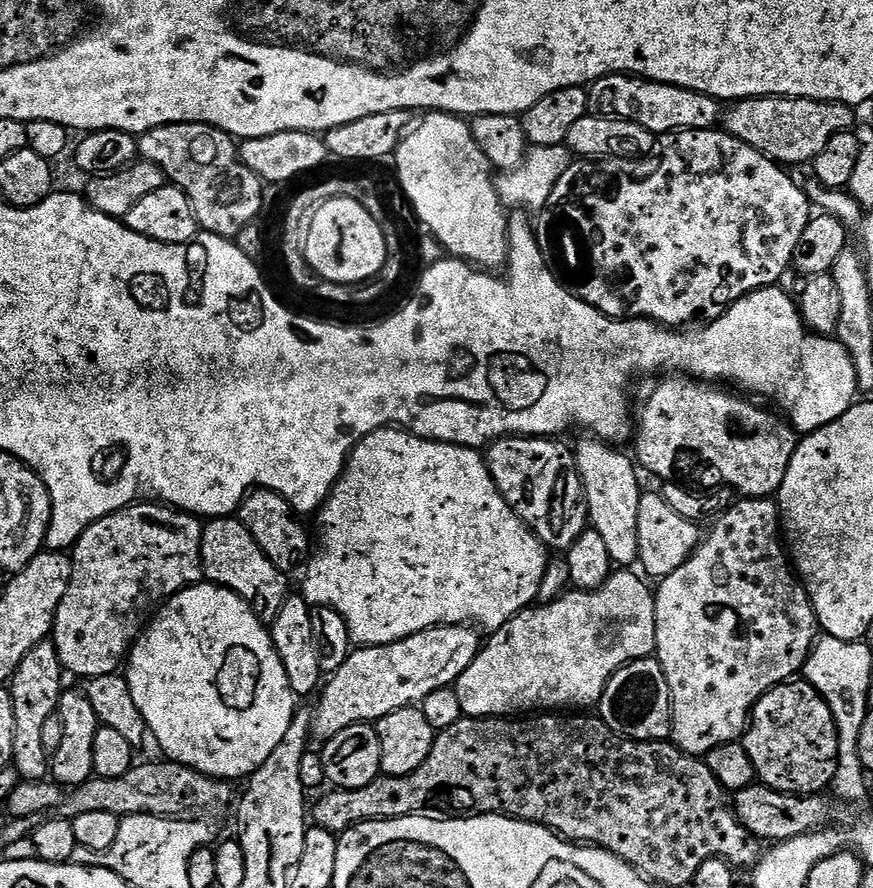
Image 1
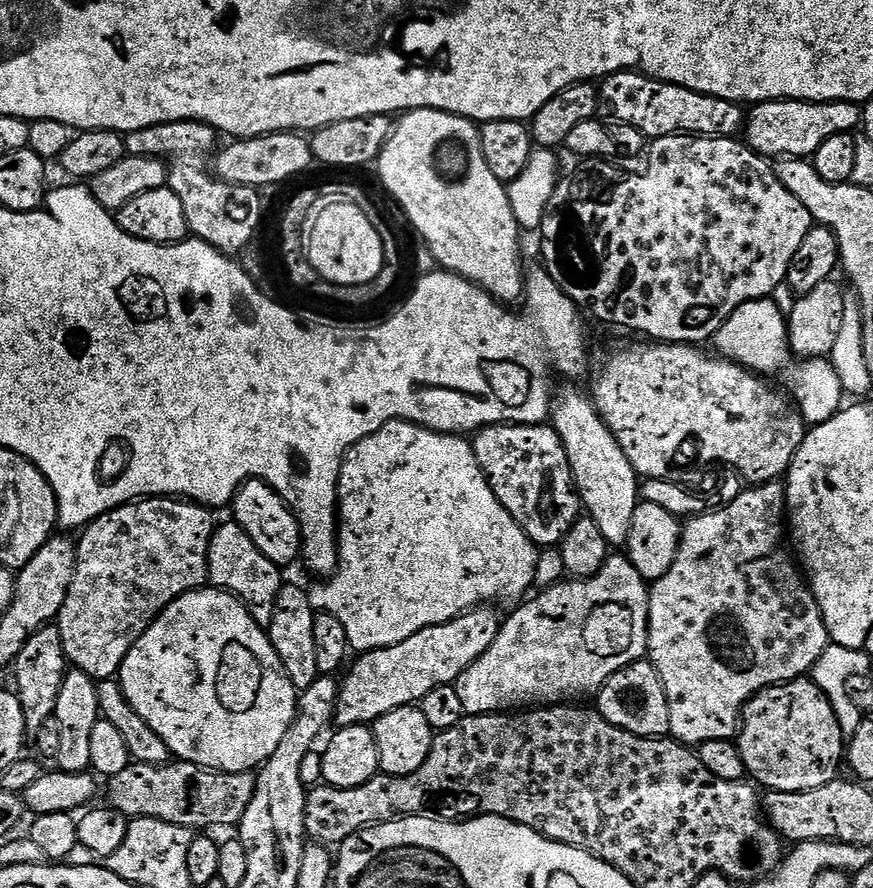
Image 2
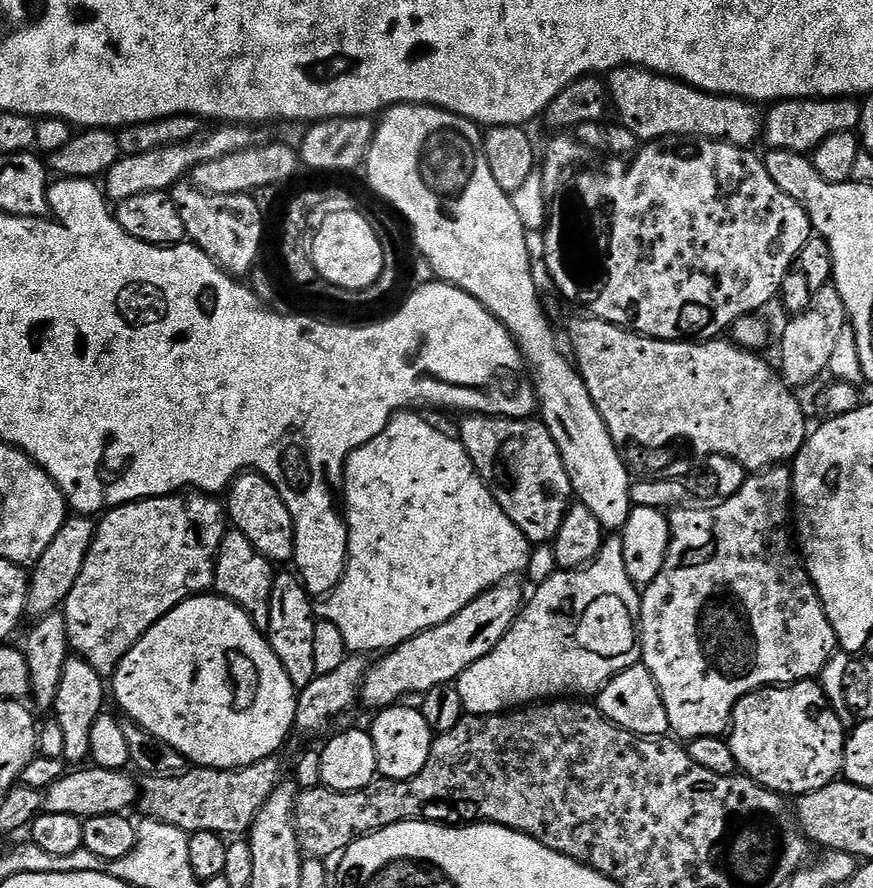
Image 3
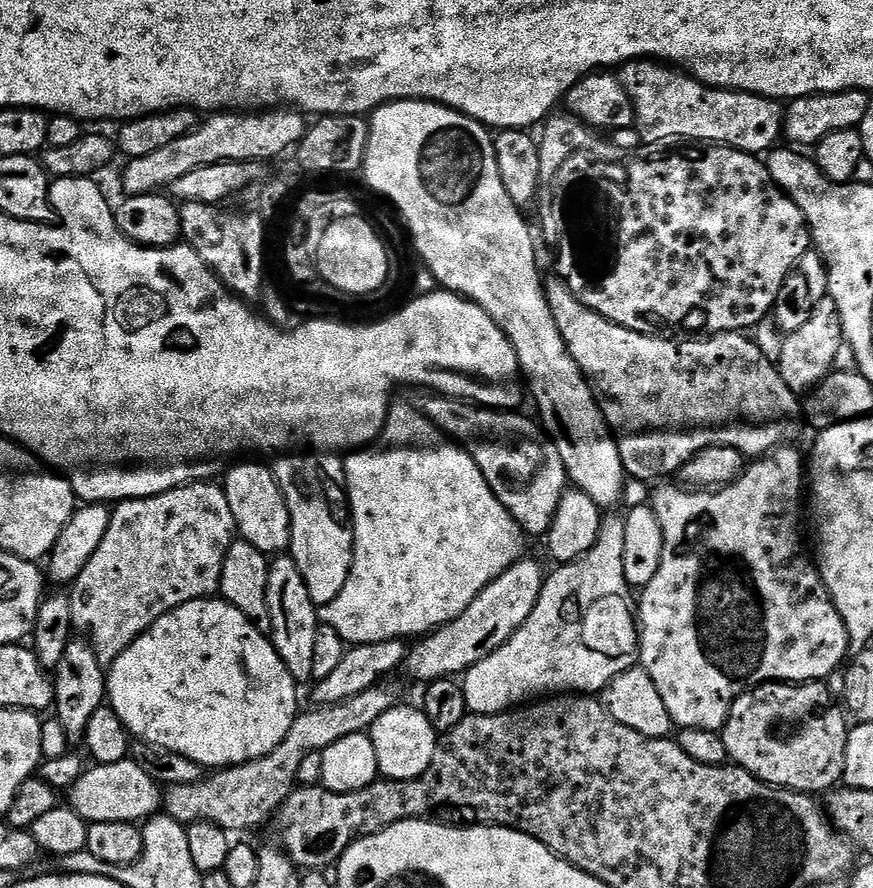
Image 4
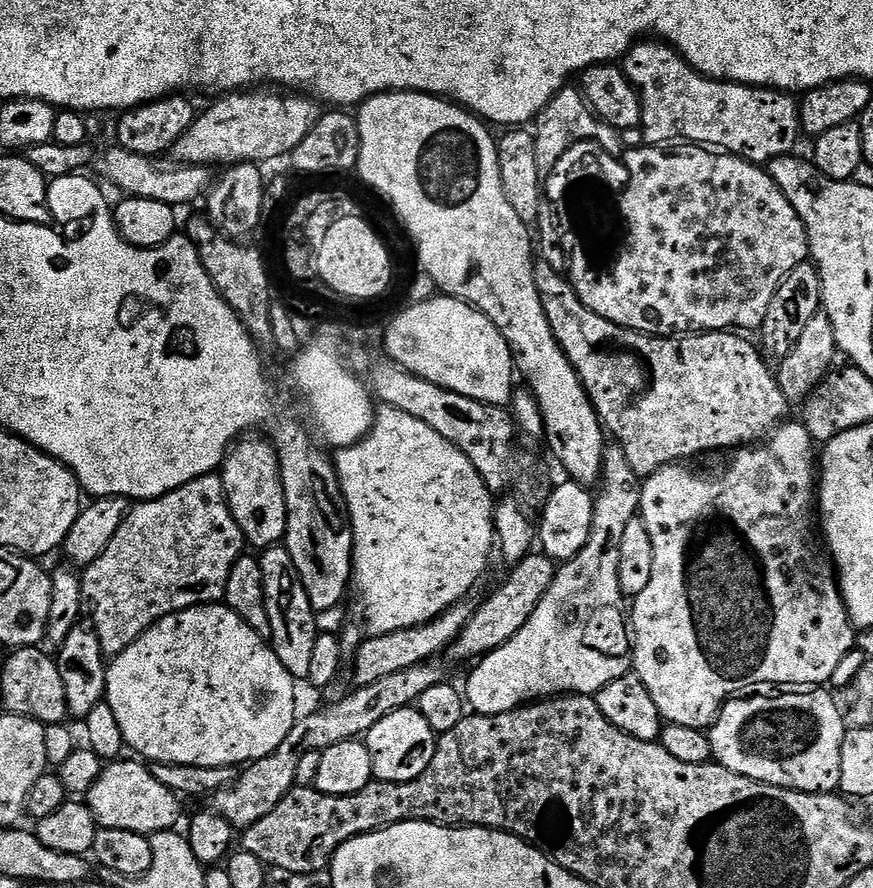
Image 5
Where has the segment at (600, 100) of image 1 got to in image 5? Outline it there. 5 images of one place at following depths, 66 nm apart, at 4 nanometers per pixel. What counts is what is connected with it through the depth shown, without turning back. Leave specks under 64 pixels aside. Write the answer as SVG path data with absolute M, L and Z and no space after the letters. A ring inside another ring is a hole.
M656 38L633 43L622 57L622 67L640 95L642 122L639 127L644 132L645 145L699 144L761 166L797 151L802 121L795 95L777 92L774 88L711 80L691 68L676 49Z

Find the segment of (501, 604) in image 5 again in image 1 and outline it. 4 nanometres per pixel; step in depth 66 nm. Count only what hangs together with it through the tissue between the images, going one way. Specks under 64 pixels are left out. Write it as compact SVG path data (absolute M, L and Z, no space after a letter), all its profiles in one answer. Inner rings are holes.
M450 624L439 628L427 628L393 644L357 647L348 653L346 662L342 662L342 666L338 666L338 670L331 673L319 689L320 701L314 704L312 713L312 736L320 739L320 742L333 740L339 732L350 726L381 720L394 710L419 705L426 698L426 694L434 694L434 690L455 685L457 678L468 669L470 662L474 662L474 658L480 652L482 636L480 640L479 635L481 636L481 633L475 627Z

